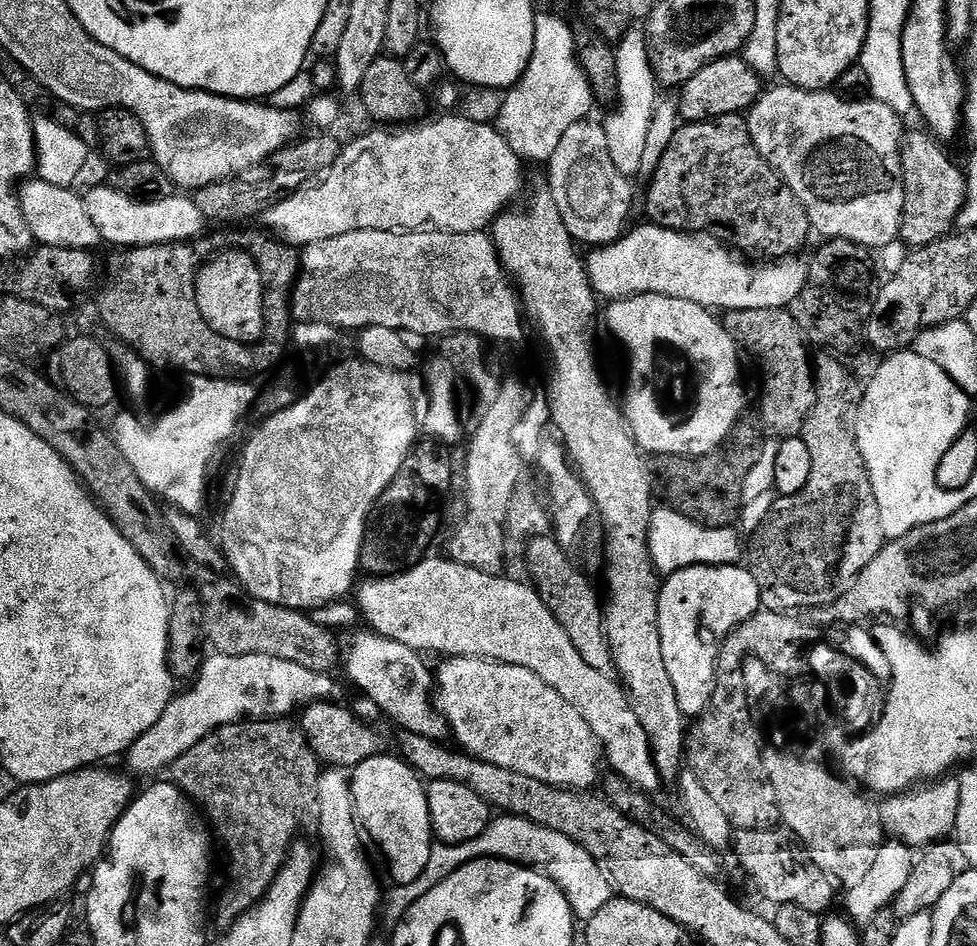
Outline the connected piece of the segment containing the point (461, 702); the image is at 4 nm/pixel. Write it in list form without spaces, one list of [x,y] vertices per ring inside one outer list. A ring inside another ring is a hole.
[[[454,656],[445,659],[441,664],[444,665],[440,669],[437,667],[434,672],[434,703],[436,710],[448,723],[451,739],[456,739],[457,742],[455,741],[455,743],[469,756],[478,758],[482,762],[490,762],[494,766],[502,766],[506,770],[518,770],[518,774],[526,774],[526,778],[538,778],[538,782],[546,782],[555,788],[588,790],[593,787],[591,784],[596,779],[596,783],[601,779],[600,760],[602,764],[602,749],[600,739],[596,737],[594,730],[590,730],[590,726],[586,726],[586,718],[582,718],[582,714],[578,714],[578,710],[574,710],[574,706],[570,706],[570,702],[566,702],[566,698],[562,698],[562,694],[558,694],[558,690],[546,686],[546,682],[542,682],[542,678],[538,678],[538,674],[534,674],[522,666],[500,664],[497,660],[479,660],[473,656]]]

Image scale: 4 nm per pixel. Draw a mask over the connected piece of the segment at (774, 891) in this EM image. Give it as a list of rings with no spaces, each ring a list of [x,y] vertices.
[[[777,826],[766,830],[739,830],[734,836],[734,849],[756,888],[772,906],[793,904],[811,912],[827,913],[838,891],[832,877],[812,861],[812,856],[789,828]]]

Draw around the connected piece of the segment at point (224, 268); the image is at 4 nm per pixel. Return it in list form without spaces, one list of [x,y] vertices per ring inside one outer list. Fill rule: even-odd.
[[[224,249],[216,253],[209,261],[205,261],[196,276],[196,301],[202,313],[202,318],[216,334],[231,340],[243,340],[245,342],[259,341],[265,333],[265,307],[266,289],[263,276],[258,263],[248,252],[240,249]]]

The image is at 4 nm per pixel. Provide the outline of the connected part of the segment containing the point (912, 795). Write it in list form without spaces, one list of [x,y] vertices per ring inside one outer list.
[[[940,778],[906,792],[895,793],[879,805],[880,822],[887,835],[920,850],[937,840],[951,837],[956,831],[960,782],[956,778]]]

